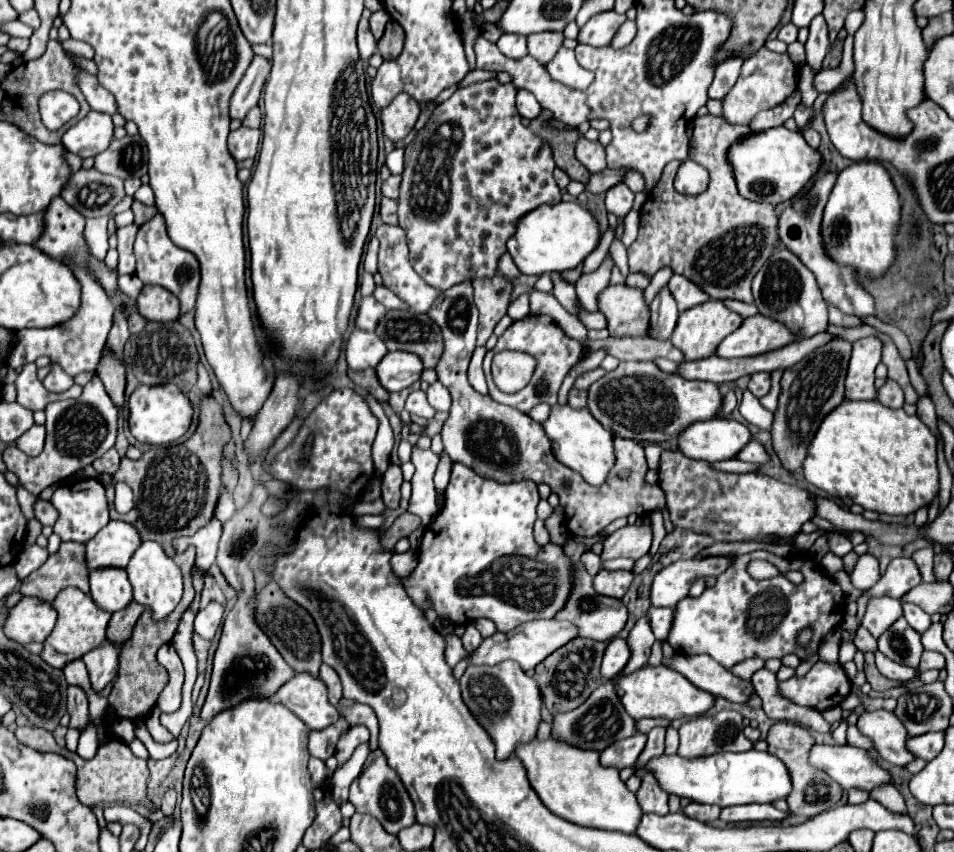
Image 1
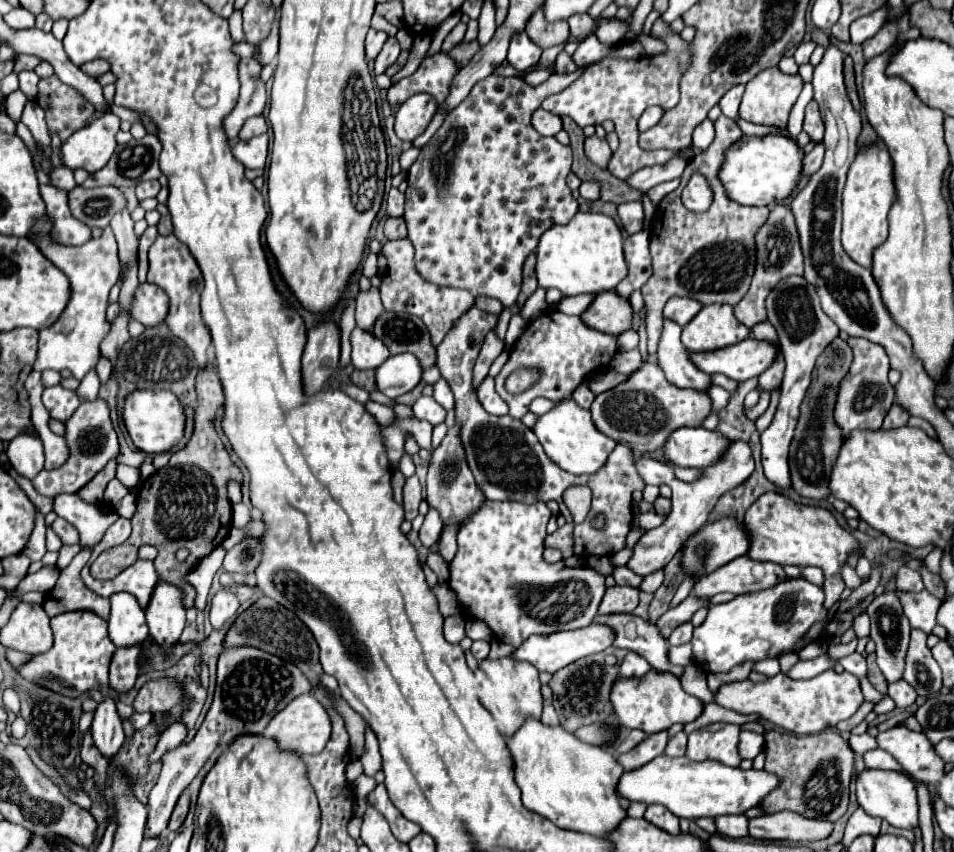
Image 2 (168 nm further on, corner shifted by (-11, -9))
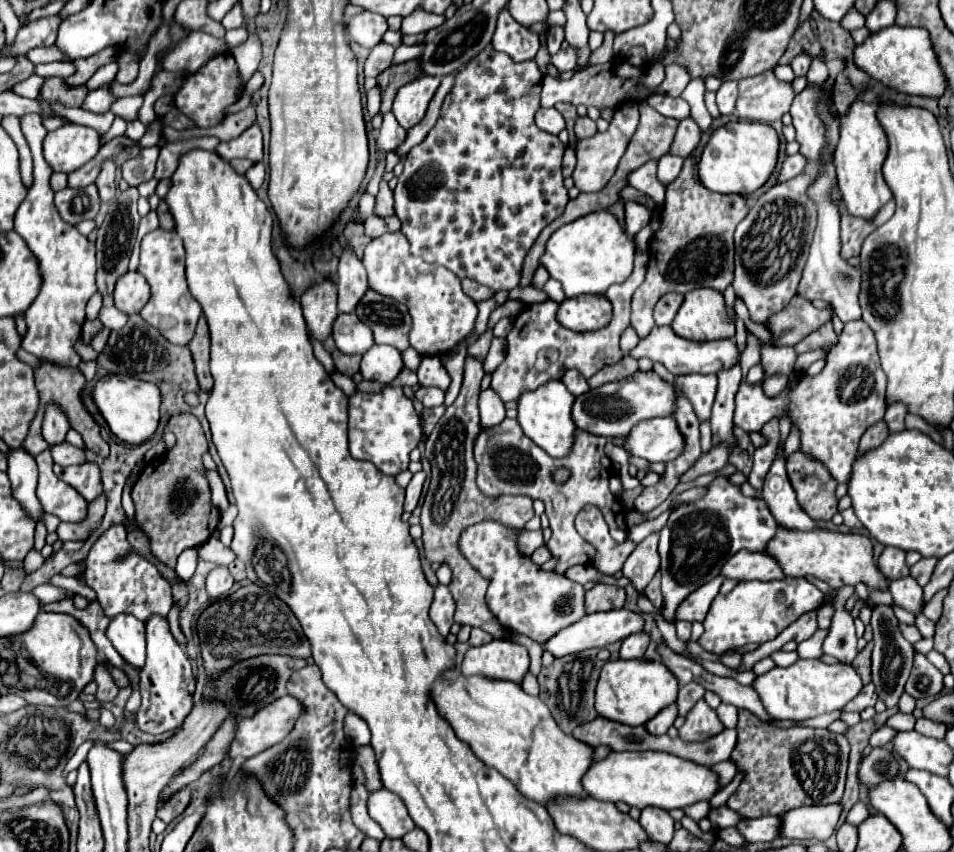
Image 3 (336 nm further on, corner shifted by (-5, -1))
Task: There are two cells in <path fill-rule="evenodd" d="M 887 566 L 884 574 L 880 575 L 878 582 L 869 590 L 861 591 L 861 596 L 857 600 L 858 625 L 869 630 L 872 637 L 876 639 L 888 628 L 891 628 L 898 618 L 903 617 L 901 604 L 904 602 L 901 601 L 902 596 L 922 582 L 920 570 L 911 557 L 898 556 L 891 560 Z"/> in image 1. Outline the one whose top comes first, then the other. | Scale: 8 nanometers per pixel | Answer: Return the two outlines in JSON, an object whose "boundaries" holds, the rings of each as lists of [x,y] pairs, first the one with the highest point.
{"boundaries":[[[[911,557],[894,558],[887,565],[886,571],[878,582],[869,590],[861,591],[857,600],[858,625],[864,619],[865,609],[873,597],[890,595],[891,598],[902,599],[902,596],[922,582],[922,575]]],[[[890,595],[871,598],[865,609],[862,627],[869,630],[873,638],[878,639],[898,618],[903,617],[903,603],[901,599],[891,598]]]]}

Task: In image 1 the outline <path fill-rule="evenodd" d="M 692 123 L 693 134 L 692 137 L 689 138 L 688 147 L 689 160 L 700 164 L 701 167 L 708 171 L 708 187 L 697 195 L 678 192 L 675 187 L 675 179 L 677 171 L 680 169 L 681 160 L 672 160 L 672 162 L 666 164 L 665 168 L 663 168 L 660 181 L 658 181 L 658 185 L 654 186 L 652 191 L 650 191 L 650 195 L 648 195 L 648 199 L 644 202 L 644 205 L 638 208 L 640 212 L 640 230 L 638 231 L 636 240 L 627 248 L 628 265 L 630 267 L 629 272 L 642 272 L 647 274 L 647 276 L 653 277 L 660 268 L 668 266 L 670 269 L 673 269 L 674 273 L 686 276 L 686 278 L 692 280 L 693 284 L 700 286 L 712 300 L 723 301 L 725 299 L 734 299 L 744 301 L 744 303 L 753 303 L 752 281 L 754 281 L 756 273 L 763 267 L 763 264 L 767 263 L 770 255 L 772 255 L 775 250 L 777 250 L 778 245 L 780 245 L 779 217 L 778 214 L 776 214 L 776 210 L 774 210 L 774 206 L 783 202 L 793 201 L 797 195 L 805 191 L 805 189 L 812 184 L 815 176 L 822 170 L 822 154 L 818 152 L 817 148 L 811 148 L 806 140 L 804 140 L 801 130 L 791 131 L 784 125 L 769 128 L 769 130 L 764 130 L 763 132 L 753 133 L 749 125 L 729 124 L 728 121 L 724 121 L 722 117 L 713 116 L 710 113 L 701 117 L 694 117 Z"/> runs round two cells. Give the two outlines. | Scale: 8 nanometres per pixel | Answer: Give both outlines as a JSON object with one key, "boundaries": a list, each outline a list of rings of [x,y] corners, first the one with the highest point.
{"boundaries":[[[[710,113],[694,117],[692,123],[693,134],[689,138],[688,147],[689,160],[700,164],[708,171],[708,187],[697,195],[678,192],[675,179],[681,160],[672,160],[666,164],[658,185],[650,191],[644,205],[638,208],[640,230],[636,240],[627,248],[629,272],[642,272],[653,277],[660,268],[668,266],[674,273],[686,276],[693,284],[700,286],[712,300],[734,299],[753,303],[752,281],[780,245],[779,217],[774,210],[775,205],[752,202],[743,198],[736,187],[733,167],[728,160],[729,149],[753,131],[749,125],[729,124],[722,117]]],[[[784,125],[750,134],[729,149],[728,160],[740,195],[752,202],[772,205],[793,201],[812,184],[823,166],[822,154],[811,148],[801,130],[791,131]]]]}

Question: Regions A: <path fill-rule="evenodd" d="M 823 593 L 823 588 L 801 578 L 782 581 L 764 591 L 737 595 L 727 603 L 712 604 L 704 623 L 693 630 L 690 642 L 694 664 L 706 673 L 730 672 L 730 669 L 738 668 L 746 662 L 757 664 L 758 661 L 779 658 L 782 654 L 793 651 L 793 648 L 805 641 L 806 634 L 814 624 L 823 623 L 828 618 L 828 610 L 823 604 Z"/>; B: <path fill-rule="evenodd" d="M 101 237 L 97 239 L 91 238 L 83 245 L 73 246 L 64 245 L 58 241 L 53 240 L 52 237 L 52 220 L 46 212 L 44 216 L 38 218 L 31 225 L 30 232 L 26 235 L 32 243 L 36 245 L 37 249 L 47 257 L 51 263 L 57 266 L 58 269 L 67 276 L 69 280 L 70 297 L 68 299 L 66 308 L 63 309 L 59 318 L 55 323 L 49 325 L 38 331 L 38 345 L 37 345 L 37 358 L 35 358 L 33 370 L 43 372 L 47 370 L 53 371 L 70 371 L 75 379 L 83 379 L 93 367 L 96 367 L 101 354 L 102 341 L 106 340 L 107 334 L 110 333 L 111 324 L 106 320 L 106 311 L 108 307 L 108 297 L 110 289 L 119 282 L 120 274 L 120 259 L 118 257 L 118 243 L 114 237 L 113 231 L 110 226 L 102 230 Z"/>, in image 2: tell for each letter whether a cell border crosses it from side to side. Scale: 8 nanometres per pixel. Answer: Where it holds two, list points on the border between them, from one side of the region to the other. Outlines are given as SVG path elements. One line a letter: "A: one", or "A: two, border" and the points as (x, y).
A: one
B: one

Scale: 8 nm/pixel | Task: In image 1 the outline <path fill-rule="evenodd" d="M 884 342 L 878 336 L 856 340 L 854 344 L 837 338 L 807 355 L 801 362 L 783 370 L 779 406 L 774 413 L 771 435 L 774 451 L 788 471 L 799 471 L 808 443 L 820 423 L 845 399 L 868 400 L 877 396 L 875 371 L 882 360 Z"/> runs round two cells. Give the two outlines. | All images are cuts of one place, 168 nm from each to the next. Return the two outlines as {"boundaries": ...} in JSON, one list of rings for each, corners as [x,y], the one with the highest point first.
{"boundaries":[[[[868,336],[853,344],[845,376],[845,399],[868,400],[877,396],[875,371],[882,360],[884,342],[878,336]]],[[[842,338],[829,341],[824,347],[807,355],[801,362],[783,370],[779,406],[774,413],[771,435],[774,451],[788,471],[799,471],[803,465],[808,443],[820,423],[831,410],[845,400],[845,376],[853,344]]]]}

